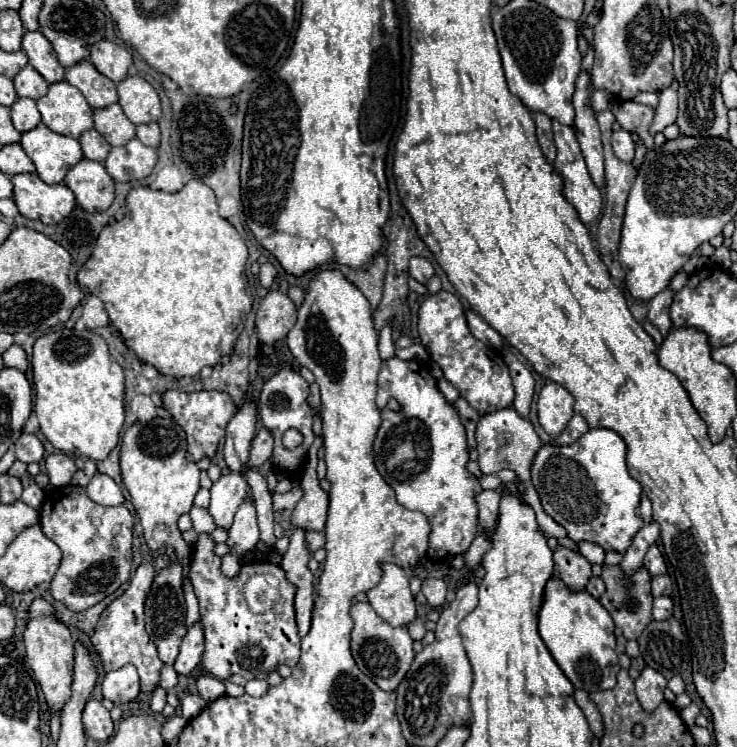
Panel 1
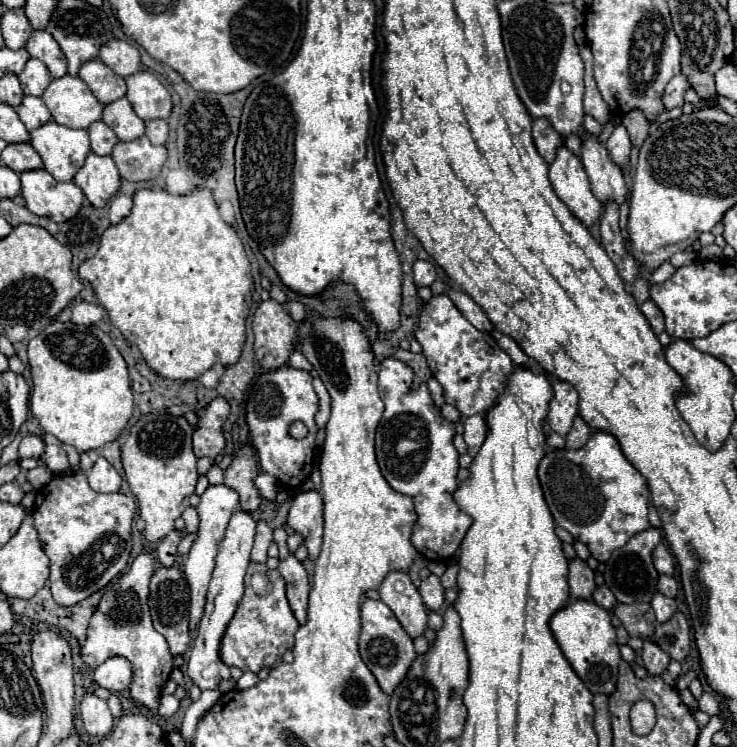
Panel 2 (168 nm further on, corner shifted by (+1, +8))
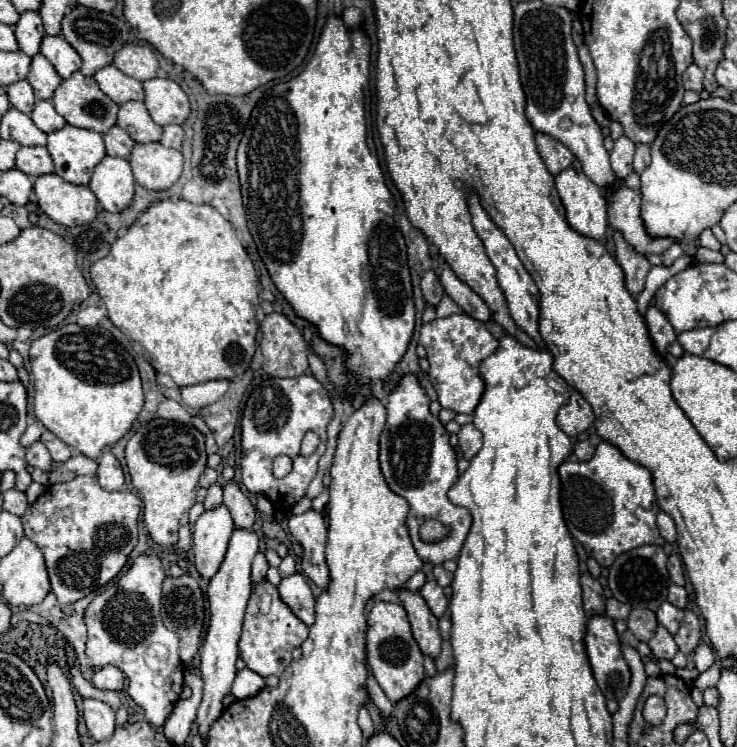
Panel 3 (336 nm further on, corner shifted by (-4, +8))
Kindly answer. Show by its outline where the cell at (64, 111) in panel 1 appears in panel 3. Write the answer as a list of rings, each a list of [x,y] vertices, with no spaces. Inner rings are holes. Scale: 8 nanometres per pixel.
[[[77,71],[69,79],[65,79],[61,83],[61,87],[55,91],[51,101],[55,105],[55,111],[59,115],[63,115],[67,119],[67,123],[73,125],[73,127],[83,127],[83,129],[91,129],[91,131],[97,131],[97,133],[105,133],[117,123],[119,105],[113,103],[99,89],[99,85],[97,85],[97,81],[93,77],[85,77],[85,75],[81,75],[81,71]]]

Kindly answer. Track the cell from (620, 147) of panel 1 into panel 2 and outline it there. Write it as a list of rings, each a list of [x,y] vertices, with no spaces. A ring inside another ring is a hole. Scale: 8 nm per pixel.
[[[618,125],[614,129],[614,133],[610,135],[610,139],[606,141],[606,149],[608,149],[612,161],[622,167],[628,161],[628,157],[630,157],[630,147],[632,147],[632,143],[630,143],[626,127]]]

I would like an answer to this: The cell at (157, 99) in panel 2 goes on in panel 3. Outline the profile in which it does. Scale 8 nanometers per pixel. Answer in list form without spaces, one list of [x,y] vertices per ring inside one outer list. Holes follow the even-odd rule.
[[[149,79],[145,87],[145,105],[157,125],[183,125],[191,113],[191,103],[185,91],[171,79]]]

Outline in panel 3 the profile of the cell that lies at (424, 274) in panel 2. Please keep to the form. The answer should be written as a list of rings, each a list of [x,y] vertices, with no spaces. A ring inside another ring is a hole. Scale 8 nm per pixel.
[[[427,271],[423,281],[421,281],[421,291],[423,291],[423,297],[425,301],[431,305],[431,307],[437,307],[437,303],[441,301],[443,297],[443,287],[437,279],[437,275],[433,271]]]

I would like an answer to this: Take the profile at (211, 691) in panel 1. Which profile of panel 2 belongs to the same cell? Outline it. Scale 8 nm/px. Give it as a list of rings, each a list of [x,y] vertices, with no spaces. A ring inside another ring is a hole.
[[[236,511],[228,523],[226,535],[220,541],[218,547],[218,555],[216,555],[216,567],[212,573],[212,581],[210,581],[210,589],[208,589],[208,599],[206,599],[206,609],[204,609],[204,617],[198,625],[196,631],[196,641],[188,659],[188,677],[204,691],[204,689],[216,689],[220,681],[230,679],[230,669],[220,661],[218,649],[220,649],[220,639],[226,631],[226,625],[230,623],[238,601],[244,593],[244,573],[248,569],[250,563],[250,549],[254,543],[254,533],[256,533],[256,521],[252,519],[252,515],[248,515],[248,511]]]

